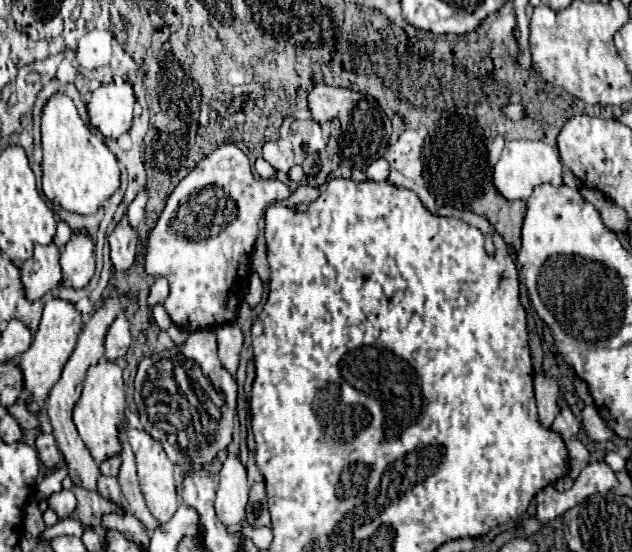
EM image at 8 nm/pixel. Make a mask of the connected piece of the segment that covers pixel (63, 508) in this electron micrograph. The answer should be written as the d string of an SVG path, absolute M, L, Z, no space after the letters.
M61 490L61 492L53 494L53 496L47 500L47 504L49 504L49 508L59 516L59 520L65 518L65 516L71 516L73 510L75 510L75 498L73 498L71 490Z

